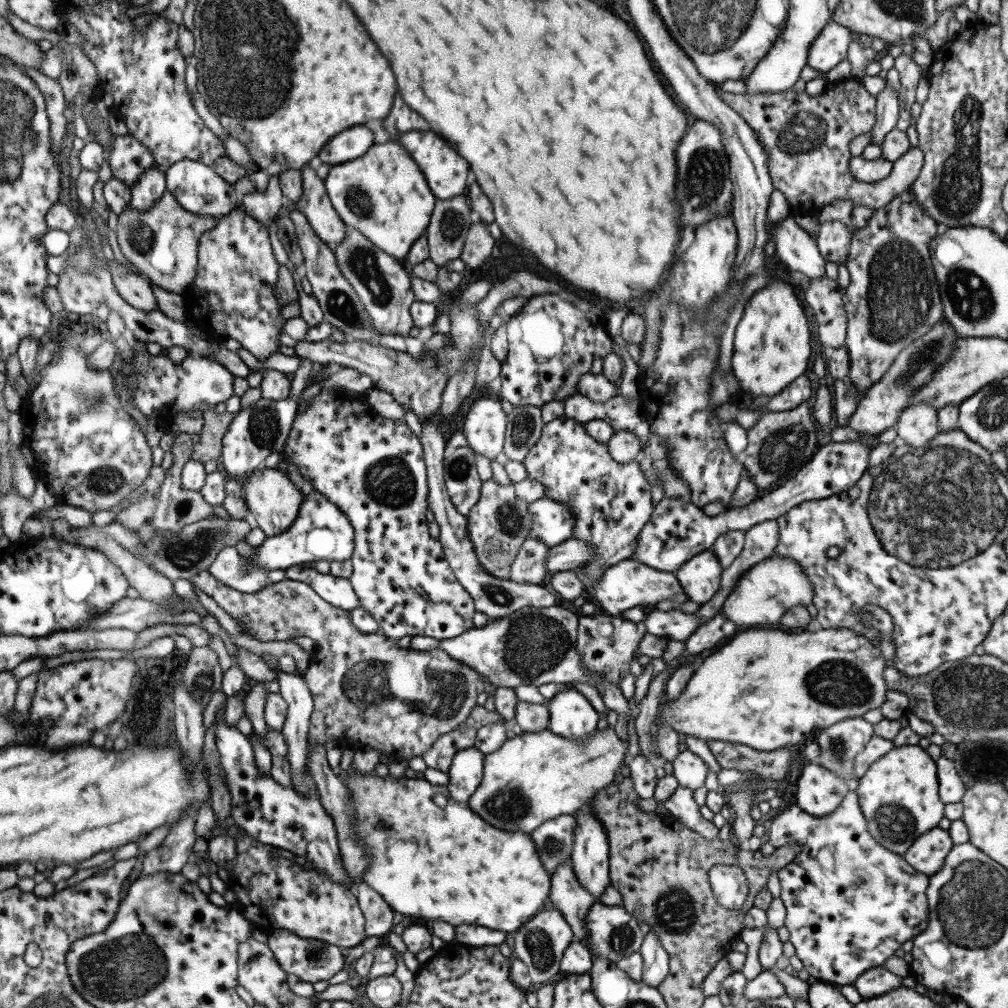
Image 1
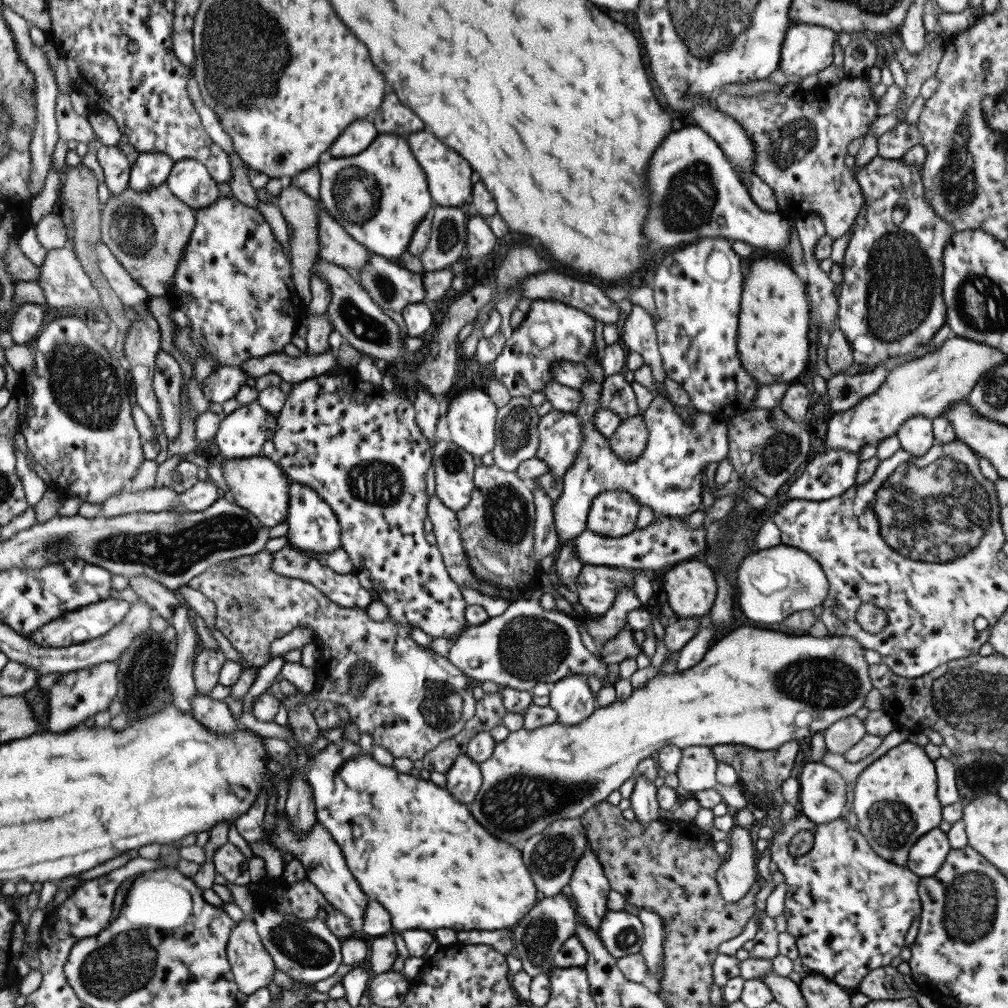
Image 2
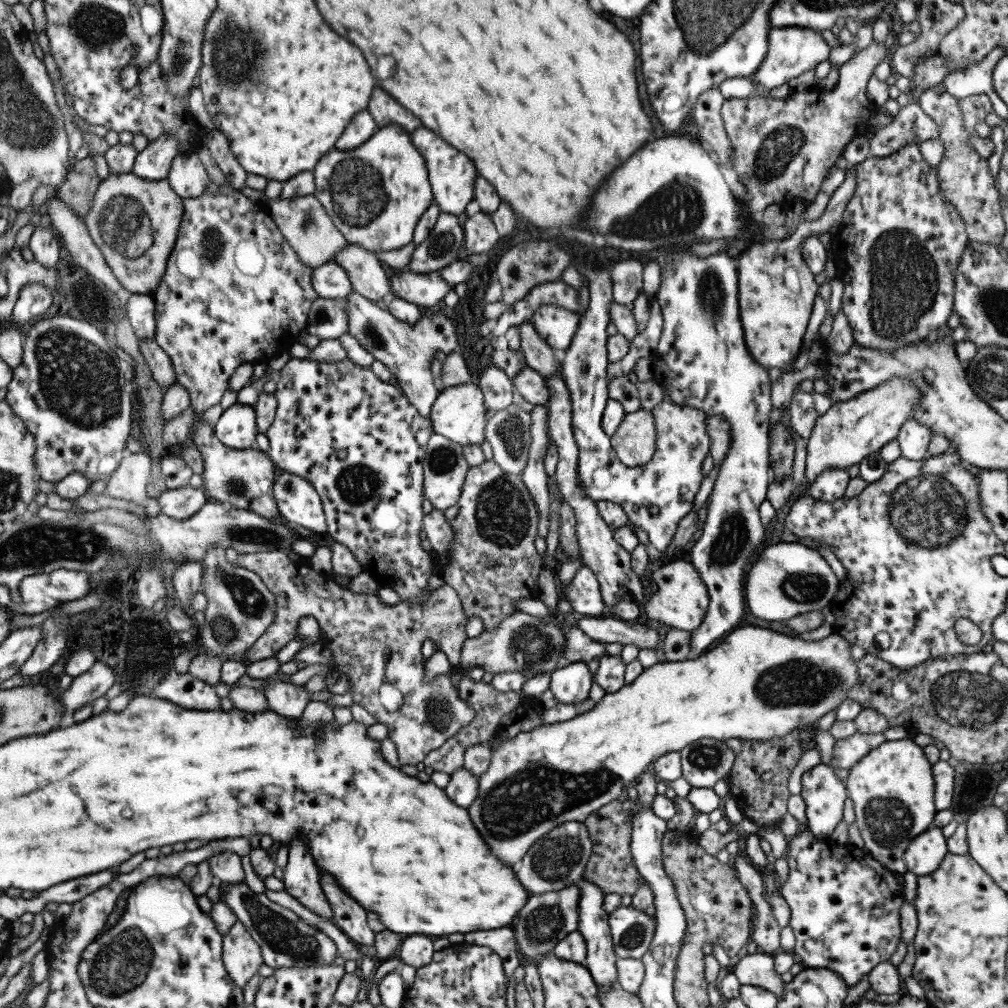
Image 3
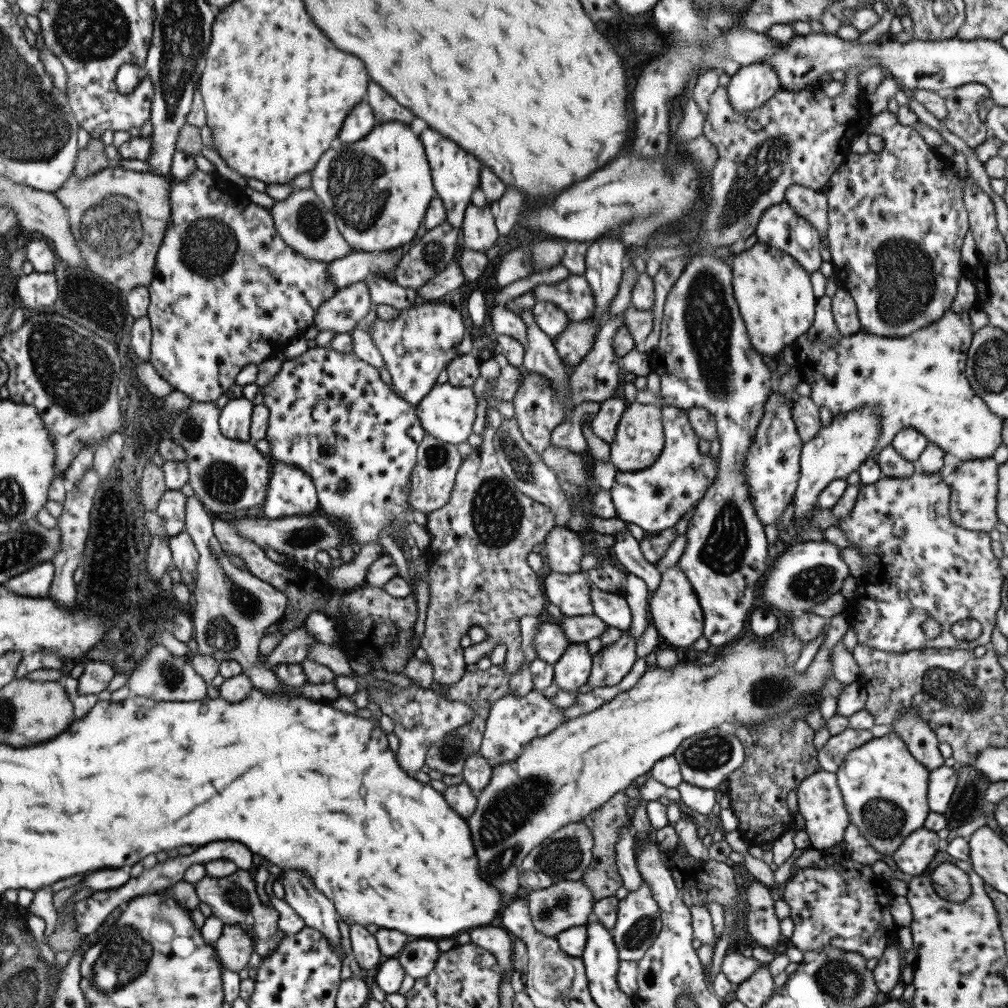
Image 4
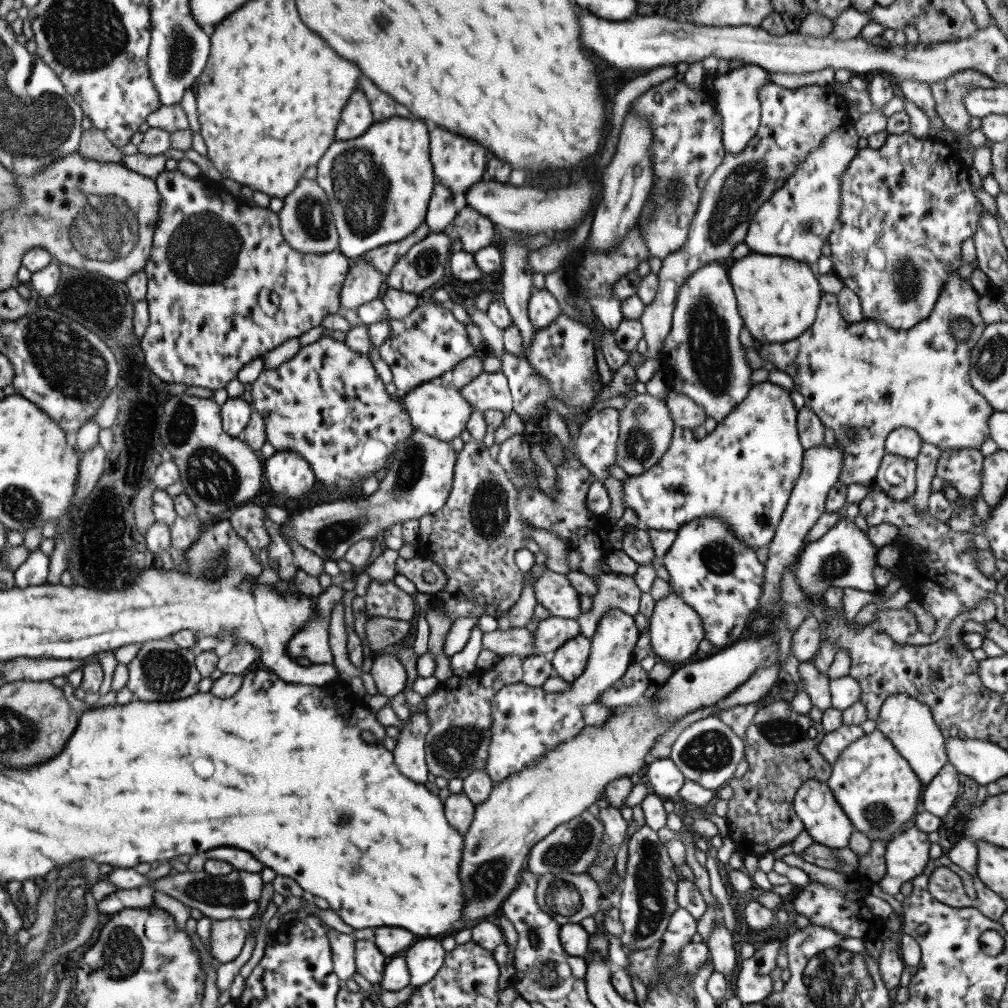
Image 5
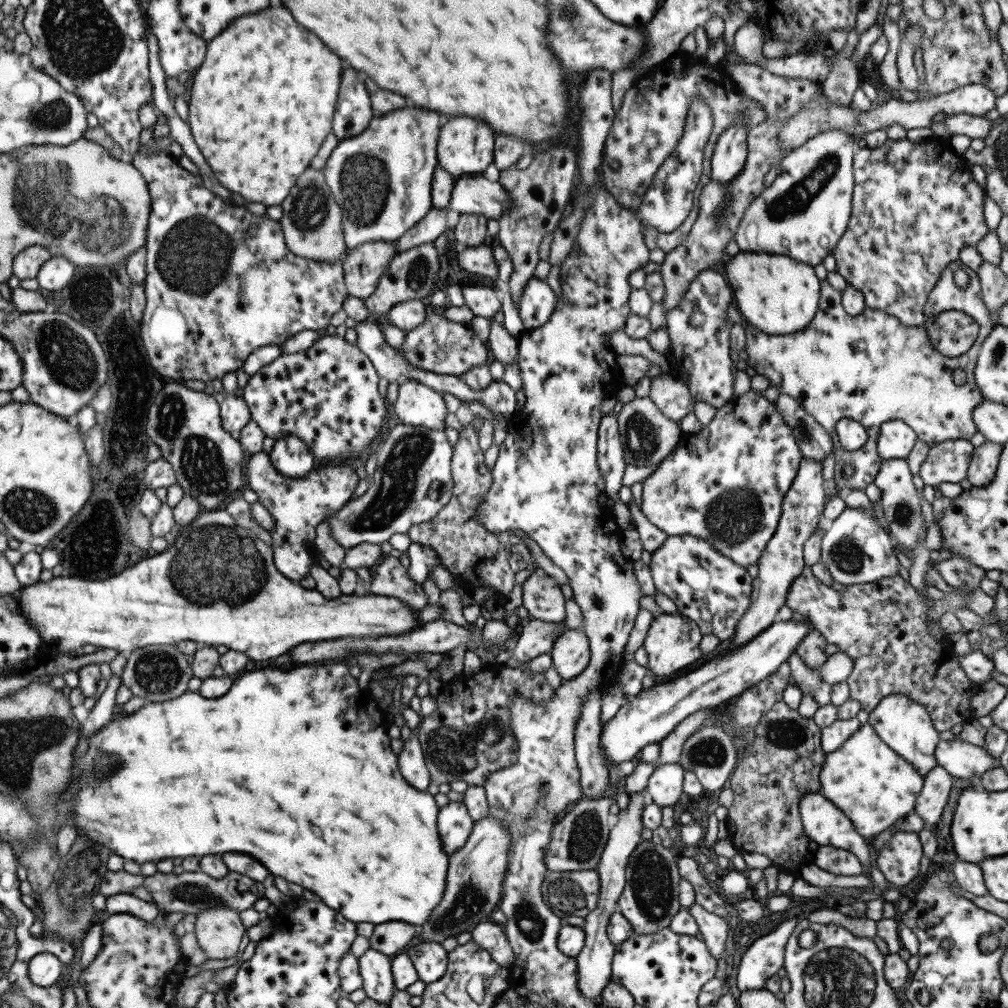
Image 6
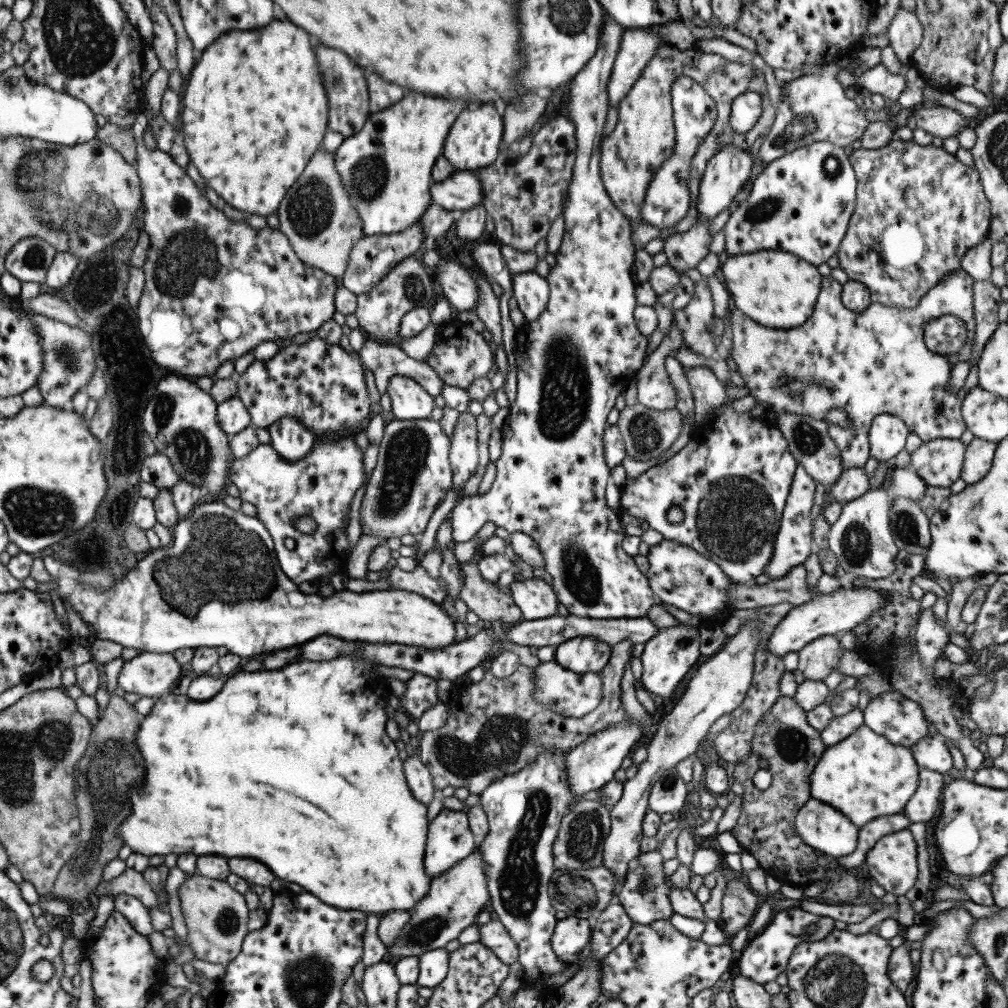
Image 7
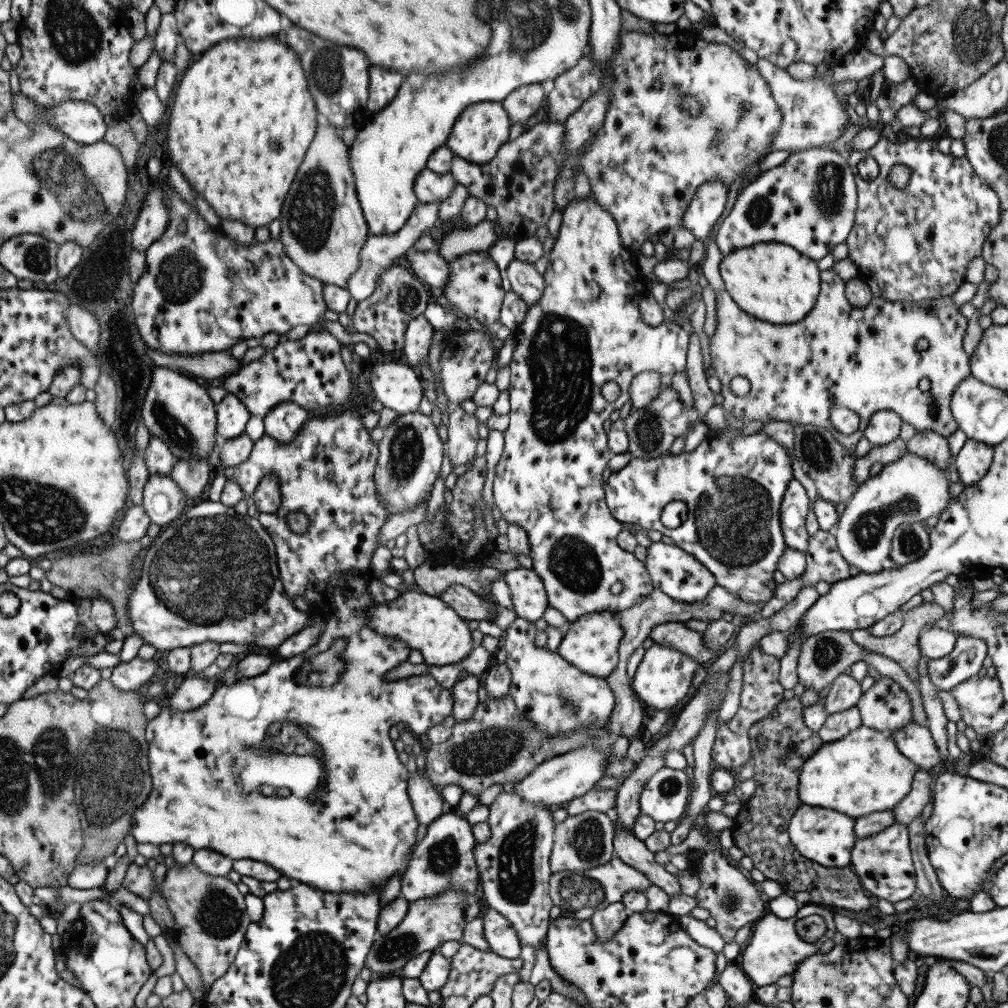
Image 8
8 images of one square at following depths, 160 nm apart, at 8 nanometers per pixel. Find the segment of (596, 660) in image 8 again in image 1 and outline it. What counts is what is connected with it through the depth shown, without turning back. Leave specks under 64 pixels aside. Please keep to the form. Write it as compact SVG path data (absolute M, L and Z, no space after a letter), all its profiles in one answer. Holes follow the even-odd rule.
M573 688L557 692L546 706L547 730L565 738L584 739L596 729L598 714L593 706Z

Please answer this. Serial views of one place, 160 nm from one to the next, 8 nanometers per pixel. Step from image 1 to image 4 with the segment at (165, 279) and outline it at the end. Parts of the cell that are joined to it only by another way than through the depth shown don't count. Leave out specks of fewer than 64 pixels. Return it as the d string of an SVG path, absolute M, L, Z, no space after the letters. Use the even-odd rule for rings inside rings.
M108 166L79 180L73 174L52 192L67 211L69 230L87 269L116 288L148 287L165 227L171 216L170 179Z

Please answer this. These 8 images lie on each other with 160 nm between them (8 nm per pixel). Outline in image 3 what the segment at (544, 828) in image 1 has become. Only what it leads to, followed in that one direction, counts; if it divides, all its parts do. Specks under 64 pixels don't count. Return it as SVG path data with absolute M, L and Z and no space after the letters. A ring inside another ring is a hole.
M565 821L540 836L527 849L515 876L525 890L531 894L545 894L551 890L561 890L573 885L582 878L582 874L592 849L587 829L582 822Z

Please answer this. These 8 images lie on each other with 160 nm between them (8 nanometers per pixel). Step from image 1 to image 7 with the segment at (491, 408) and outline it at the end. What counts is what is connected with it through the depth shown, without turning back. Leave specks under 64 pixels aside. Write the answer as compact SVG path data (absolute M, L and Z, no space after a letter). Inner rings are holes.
M391 376L385 392L395 420L423 420L433 409L433 397L408 376Z

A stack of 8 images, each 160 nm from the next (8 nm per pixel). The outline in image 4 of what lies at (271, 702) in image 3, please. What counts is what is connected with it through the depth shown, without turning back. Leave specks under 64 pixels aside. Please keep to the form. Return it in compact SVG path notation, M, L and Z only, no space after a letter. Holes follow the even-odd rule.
M191 495L185 499L184 530L193 541L198 552L196 564L197 575L190 586L191 613L189 617L193 626L193 638L197 646L196 653L189 650L185 655L190 659L197 654L211 656L218 664L225 660L233 660L240 665L242 674L249 680L253 688L261 690L265 696L303 696L313 702L331 702L340 697L332 682L319 685L305 684L289 687L277 681L275 674L261 664L258 645L271 624L281 619L285 613L288 596L274 586L259 580L249 571L237 569L229 563L225 552L220 547L215 535L211 532L214 516L203 508L198 499Z

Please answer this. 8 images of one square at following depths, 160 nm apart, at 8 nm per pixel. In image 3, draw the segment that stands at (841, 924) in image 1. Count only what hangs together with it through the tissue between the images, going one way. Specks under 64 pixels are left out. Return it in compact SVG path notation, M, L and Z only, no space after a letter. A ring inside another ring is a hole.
M800 827L787 843L788 875L781 884L780 896L788 905L788 926L794 934L792 952L801 958L804 967L828 968L836 972L850 988L876 964L889 960L900 939L899 907L905 904L895 872L884 867L865 848L847 842L837 845L829 837L817 840L808 829Z

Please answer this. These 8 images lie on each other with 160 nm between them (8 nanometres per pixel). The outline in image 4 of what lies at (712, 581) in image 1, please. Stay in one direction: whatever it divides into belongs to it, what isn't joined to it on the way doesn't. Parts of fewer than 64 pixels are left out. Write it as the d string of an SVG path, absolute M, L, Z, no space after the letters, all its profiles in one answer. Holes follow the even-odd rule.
M676 564L660 573L660 581L648 601L648 618L662 645L689 649L702 635L703 614L694 590Z

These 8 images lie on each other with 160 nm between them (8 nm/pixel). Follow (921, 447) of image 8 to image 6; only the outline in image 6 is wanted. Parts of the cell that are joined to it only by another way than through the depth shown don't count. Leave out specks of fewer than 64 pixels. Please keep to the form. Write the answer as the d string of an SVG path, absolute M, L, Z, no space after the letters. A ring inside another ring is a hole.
M944 440L929 447L921 461L918 475L923 484L935 486L940 482L959 483L966 478L973 446L968 440Z

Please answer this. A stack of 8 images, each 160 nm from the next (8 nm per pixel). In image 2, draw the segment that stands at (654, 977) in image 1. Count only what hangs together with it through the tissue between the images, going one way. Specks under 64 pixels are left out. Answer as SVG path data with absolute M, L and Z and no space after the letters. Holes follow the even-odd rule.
M643 907L638 908L637 918L643 933L639 954L644 958L649 974L653 974L662 968L663 923L658 914Z

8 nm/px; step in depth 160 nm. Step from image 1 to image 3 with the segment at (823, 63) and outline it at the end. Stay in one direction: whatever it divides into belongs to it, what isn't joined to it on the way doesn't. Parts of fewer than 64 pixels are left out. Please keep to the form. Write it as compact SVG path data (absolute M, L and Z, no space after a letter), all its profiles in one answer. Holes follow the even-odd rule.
M781 27L768 30L767 52L755 72L750 74L754 84L754 96L765 97L772 88L787 83L790 78L799 76L806 70L813 69L822 60L827 60L830 46L827 45L819 31L801 27Z

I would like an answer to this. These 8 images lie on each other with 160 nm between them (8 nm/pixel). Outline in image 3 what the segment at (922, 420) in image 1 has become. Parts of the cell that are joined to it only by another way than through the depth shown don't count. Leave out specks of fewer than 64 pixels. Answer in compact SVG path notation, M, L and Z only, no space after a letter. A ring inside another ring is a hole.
M909 419L899 427L894 439L898 442L900 456L915 461L926 456L930 437L931 432L926 426Z

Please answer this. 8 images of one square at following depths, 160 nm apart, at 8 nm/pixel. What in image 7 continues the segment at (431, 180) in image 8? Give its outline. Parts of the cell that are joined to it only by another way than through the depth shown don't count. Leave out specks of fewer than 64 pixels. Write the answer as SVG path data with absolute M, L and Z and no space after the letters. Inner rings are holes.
M454 170L449 178L441 182L431 181L429 197L432 204L459 214L475 204L483 204L480 185L473 172Z

